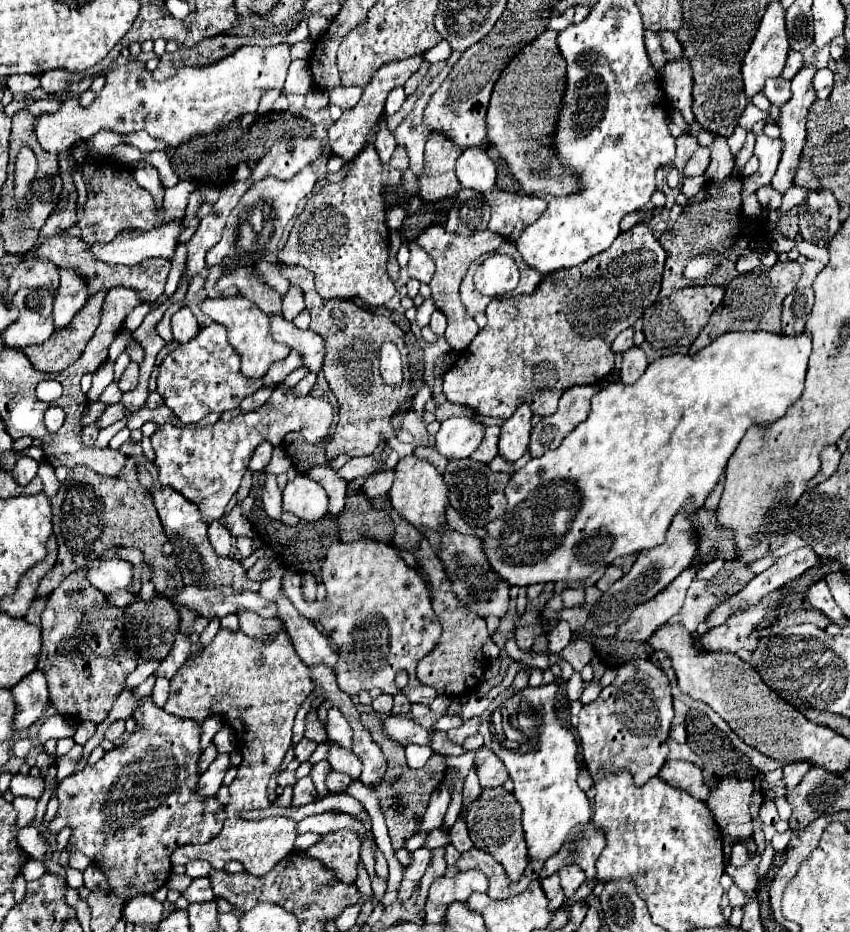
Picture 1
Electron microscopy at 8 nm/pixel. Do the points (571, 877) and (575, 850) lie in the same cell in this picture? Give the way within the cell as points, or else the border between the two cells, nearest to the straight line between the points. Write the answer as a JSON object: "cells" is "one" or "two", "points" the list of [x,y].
{"cells":"two","points":[[558,872],[560,869],[562,869],[562,867],[565,867],[566,865],[579,865],[580,869],[582,869],[582,871],[586,874],[587,879]]}

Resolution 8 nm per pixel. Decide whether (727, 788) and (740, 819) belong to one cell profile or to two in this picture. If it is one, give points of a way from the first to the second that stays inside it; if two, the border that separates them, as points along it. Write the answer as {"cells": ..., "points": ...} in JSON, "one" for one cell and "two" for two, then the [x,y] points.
{"cells":"one","points":[[733,804]]}

